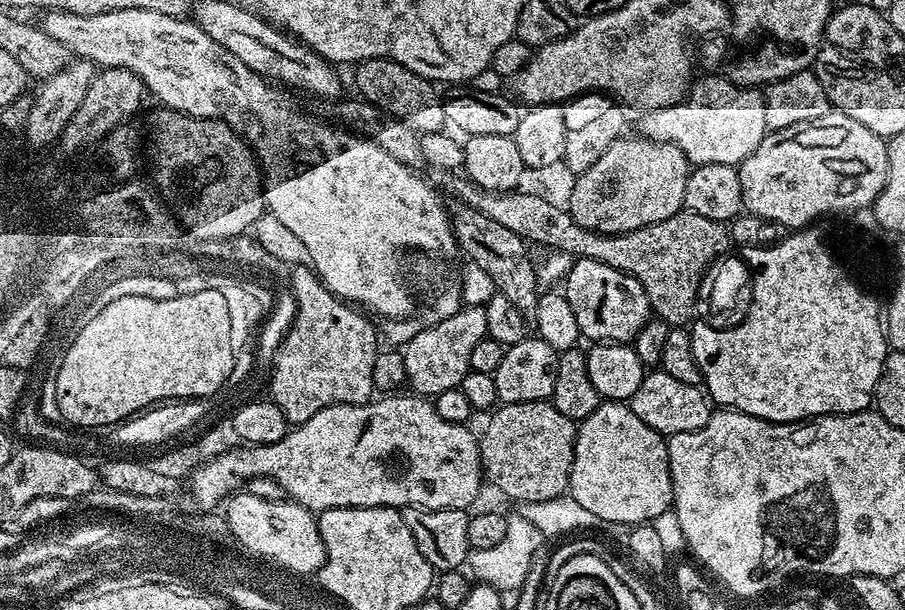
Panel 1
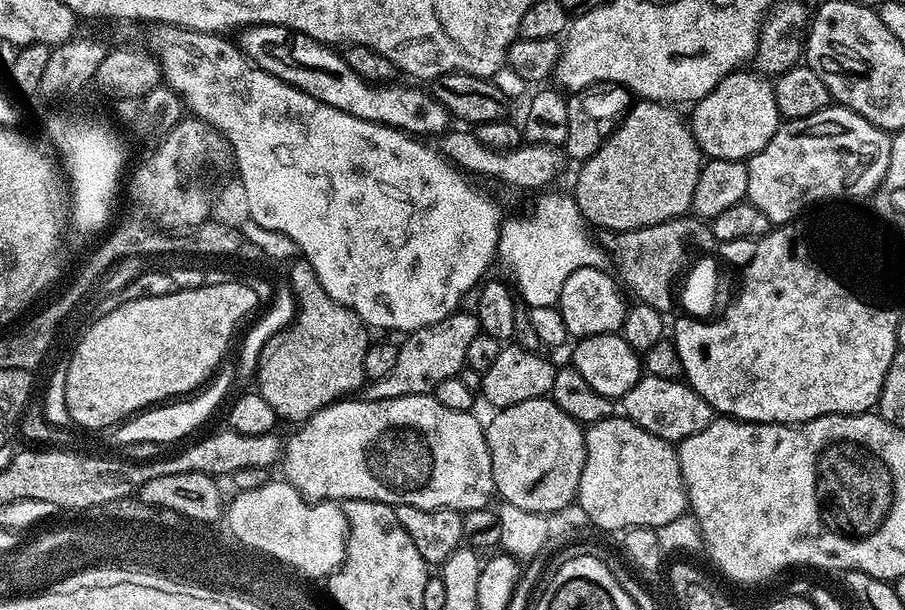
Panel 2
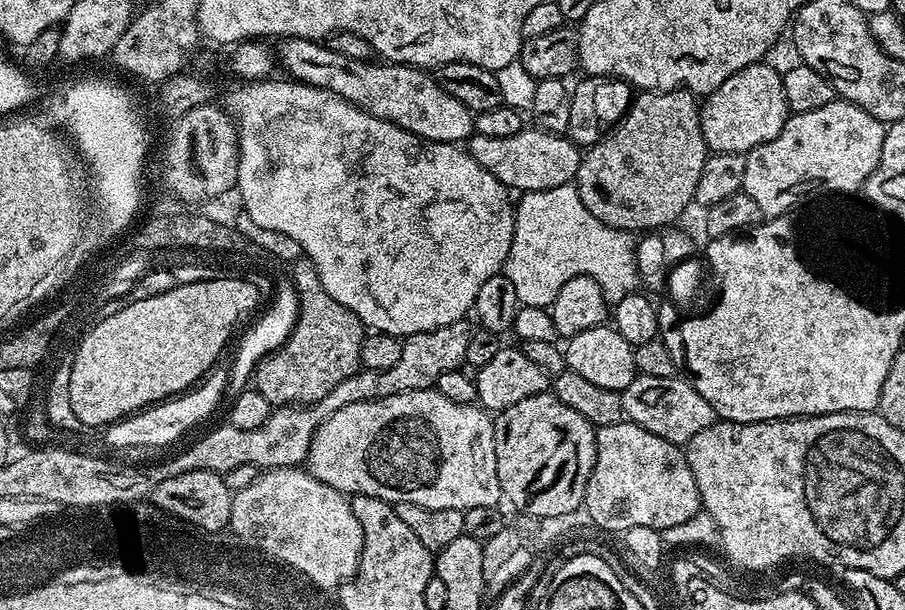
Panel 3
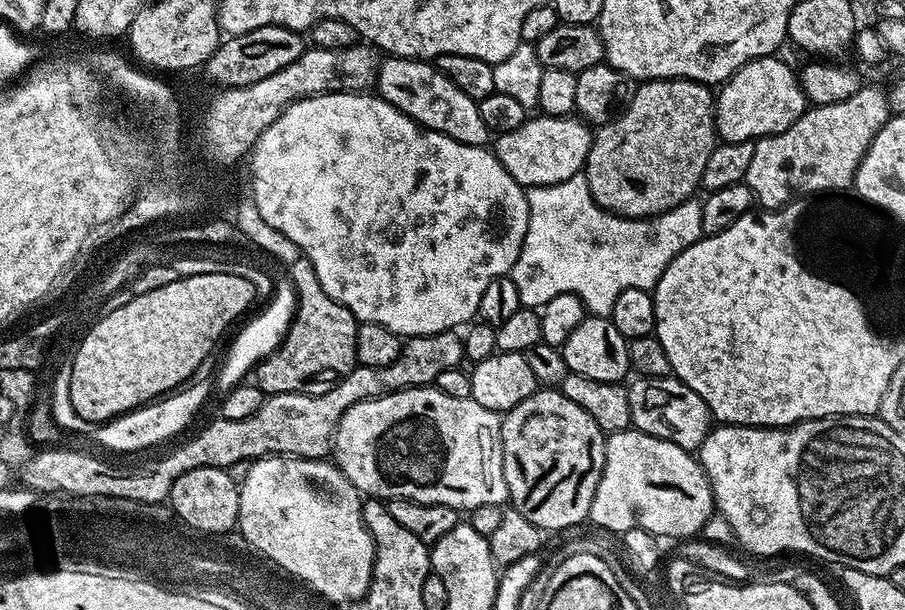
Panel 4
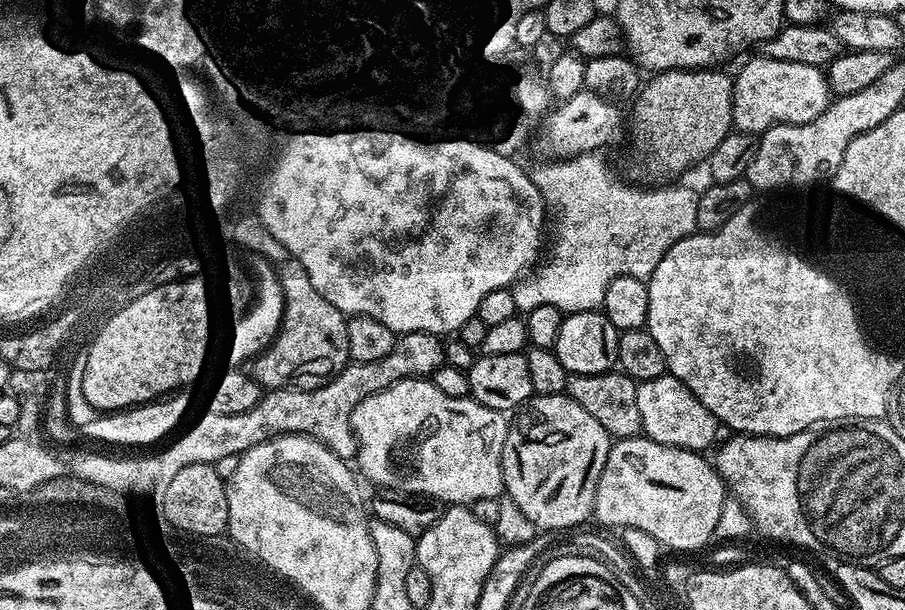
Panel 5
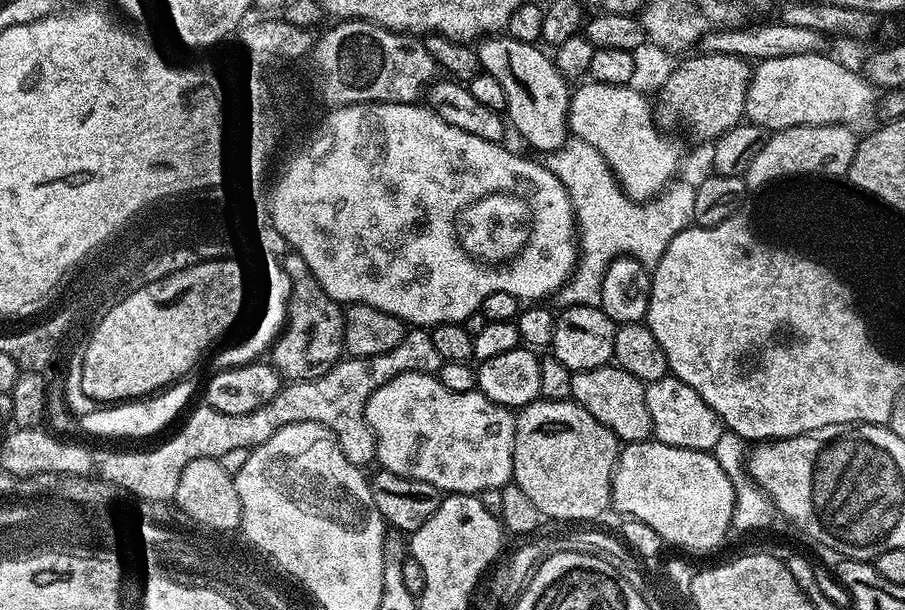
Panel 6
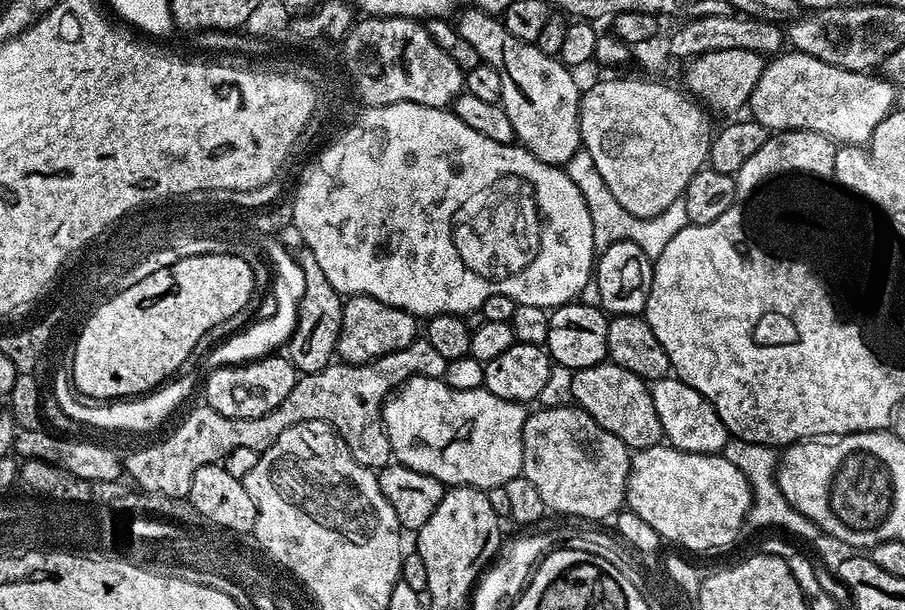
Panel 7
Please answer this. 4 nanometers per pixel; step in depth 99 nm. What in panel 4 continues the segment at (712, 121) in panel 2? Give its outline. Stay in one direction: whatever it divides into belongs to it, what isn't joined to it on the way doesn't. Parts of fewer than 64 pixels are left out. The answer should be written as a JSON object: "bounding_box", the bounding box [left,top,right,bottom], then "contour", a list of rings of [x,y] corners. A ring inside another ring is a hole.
{"bounding_box":[714,55,809,142],"contour":[[[779,55],[763,56],[743,64],[730,79],[719,85],[714,96],[716,110],[716,134],[723,142],[757,141],[761,136],[773,136],[798,122],[798,118],[809,107],[808,99],[800,85],[800,77]]]}

